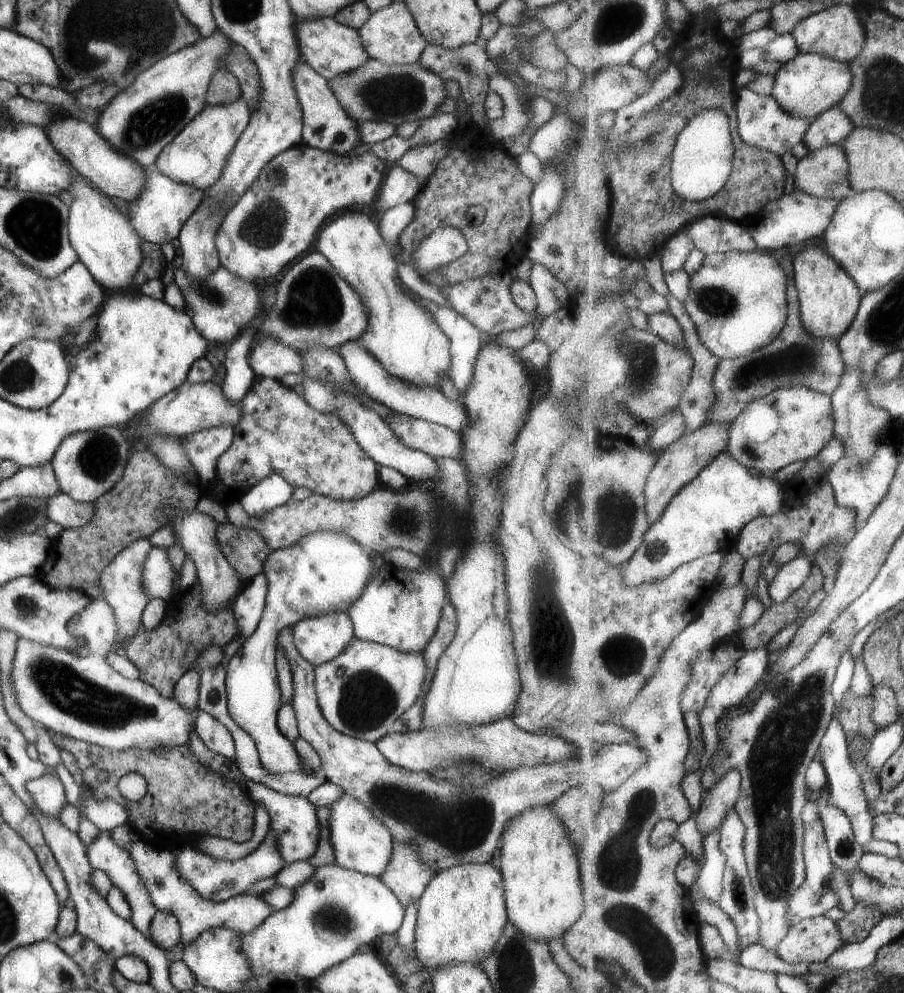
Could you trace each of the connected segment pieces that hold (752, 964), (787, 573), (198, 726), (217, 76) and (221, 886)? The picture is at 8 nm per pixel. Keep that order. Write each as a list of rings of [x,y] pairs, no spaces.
[[[761,943],[754,944],[744,950],[737,958],[737,963],[748,969],[778,973],[779,975],[792,975],[794,977],[809,972],[809,963],[786,963],[776,952],[765,948]]]
[[[799,555],[789,564],[782,566],[768,586],[771,600],[775,603],[782,603],[790,588],[804,583],[811,576],[813,564],[814,562],[811,562],[809,557]]]
[[[199,711],[194,722],[194,731],[209,750],[232,760],[234,742],[231,733],[218,720]]]
[[[218,66],[210,76],[206,92],[207,105],[233,102],[240,96],[239,81],[223,66]]]
[[[272,830],[266,833],[265,838],[255,850],[246,854],[236,861],[228,861],[198,852],[192,845],[181,845],[173,850],[174,861],[178,868],[178,873],[187,881],[195,892],[198,892],[204,899],[221,902],[229,897],[243,894],[248,890],[248,886],[254,882],[274,874],[285,864],[280,859]]]

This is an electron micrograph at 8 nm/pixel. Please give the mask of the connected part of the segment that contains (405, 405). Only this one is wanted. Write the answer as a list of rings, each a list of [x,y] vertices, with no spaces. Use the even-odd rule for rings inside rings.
[[[354,339],[338,346],[338,354],[345,363],[348,377],[356,388],[367,397],[379,404],[383,404],[395,413],[403,413],[415,418],[425,419],[443,426],[452,431],[461,433],[466,425],[466,412],[463,405],[457,400],[448,400],[437,389],[408,385],[405,381],[389,376],[386,370],[370,355],[363,350]]]

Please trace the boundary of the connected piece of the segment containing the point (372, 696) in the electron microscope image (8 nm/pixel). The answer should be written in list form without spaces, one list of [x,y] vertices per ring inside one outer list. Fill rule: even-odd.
[[[353,637],[335,658],[314,667],[316,703],[332,729],[375,744],[417,700],[425,678],[422,651],[400,651]]]

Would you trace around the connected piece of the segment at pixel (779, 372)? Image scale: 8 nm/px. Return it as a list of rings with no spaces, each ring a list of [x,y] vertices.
[[[787,249],[771,252],[779,257],[779,262],[787,276],[789,316],[787,316],[786,325],[783,327],[782,333],[778,334],[778,337],[769,346],[741,358],[720,359],[714,378],[717,404],[710,415],[708,424],[731,424],[750,405],[750,402],[766,397],[780,388],[805,387],[828,394],[832,398],[832,394],[841,384],[843,373],[846,372],[838,342],[833,339],[816,339],[803,326],[798,293],[794,284],[793,256]]]

